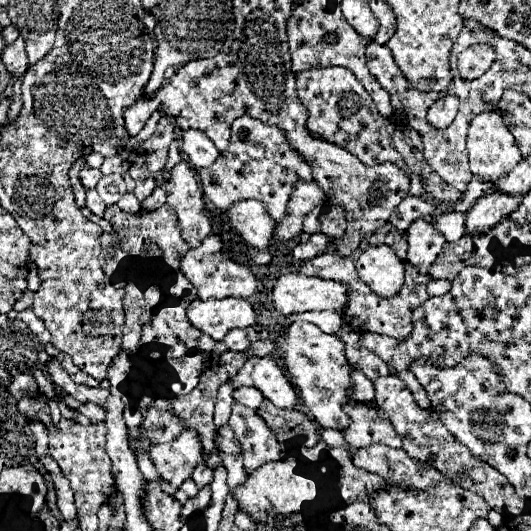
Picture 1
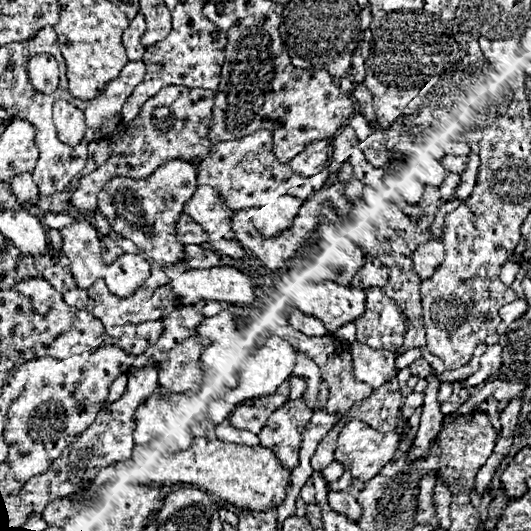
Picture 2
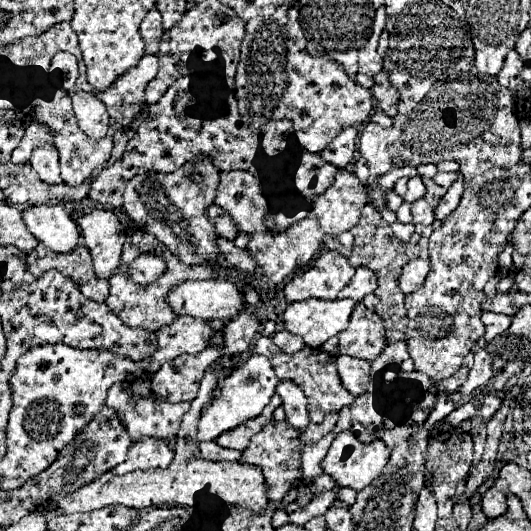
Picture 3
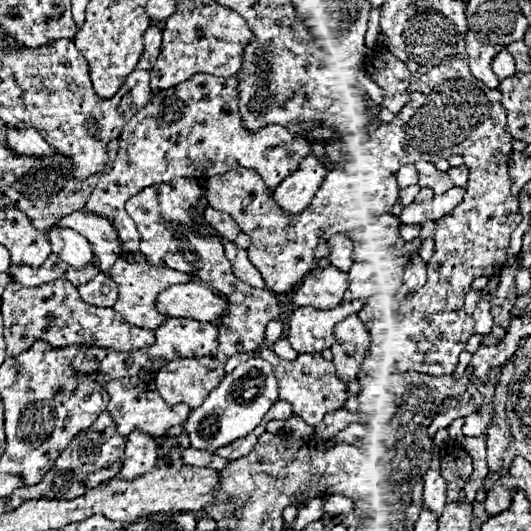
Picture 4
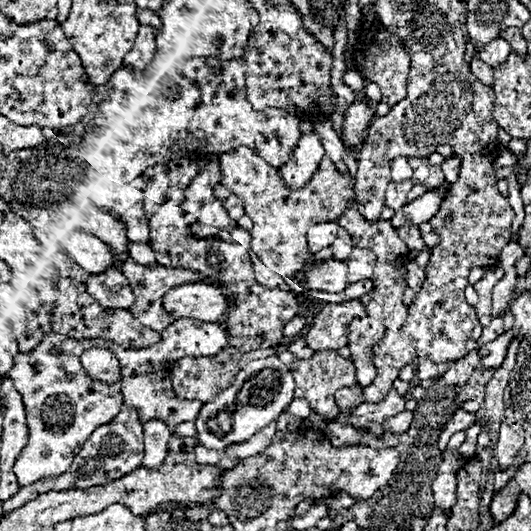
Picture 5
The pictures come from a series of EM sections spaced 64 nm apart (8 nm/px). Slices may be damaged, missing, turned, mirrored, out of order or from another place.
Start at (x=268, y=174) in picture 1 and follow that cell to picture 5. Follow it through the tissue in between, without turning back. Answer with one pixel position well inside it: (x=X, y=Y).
(x=196, y=109)

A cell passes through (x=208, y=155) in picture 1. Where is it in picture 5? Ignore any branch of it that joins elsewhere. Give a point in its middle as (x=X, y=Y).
(x=359, y=116)

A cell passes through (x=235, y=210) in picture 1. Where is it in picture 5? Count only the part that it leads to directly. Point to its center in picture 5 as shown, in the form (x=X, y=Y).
(x=305, y=161)

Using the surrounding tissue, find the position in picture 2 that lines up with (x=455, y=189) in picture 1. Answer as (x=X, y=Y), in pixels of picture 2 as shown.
(x=49, y=198)

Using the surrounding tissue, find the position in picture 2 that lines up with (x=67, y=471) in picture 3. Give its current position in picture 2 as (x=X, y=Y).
(x=70, y=471)

